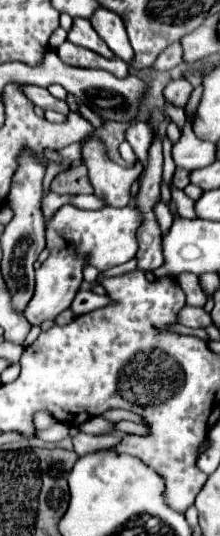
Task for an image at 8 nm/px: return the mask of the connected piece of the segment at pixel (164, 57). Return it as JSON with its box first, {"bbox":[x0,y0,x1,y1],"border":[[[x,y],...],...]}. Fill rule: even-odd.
{"bbox":[154,43,184,71],"border":[[[172,43],[168,49],[164,49],[158,59],[154,61],[154,69],[160,69],[160,71],[166,71],[166,69],[172,69],[176,65],[180,65],[184,61],[182,57],[182,45],[180,43]]]}

